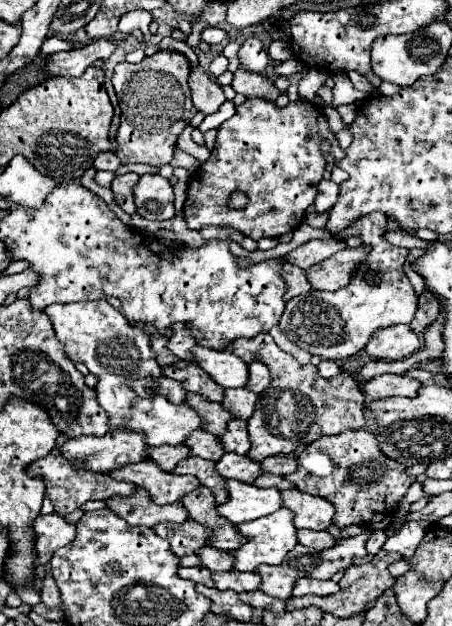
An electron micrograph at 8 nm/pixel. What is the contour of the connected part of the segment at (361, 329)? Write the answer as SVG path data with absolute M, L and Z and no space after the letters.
M371 213L359 219L359 223L353 223L347 231L343 231L343 235L337 235L337 239L359 235L363 245L371 247L369 257L361 263L365 267L359 267L351 283L339 291L311 291L287 301L279 329L287 335L289 341L309 351L311 355L337 361L361 351L375 329L397 323L411 323L417 309L417 295L403 271L403 263L409 251L387 243L383 239L385 229L387 217L383 213Z

